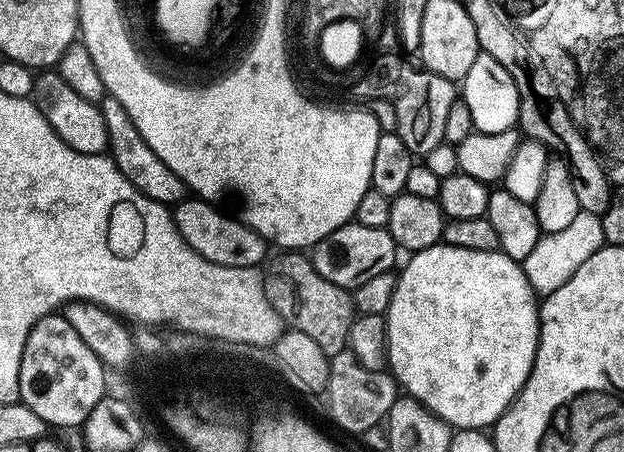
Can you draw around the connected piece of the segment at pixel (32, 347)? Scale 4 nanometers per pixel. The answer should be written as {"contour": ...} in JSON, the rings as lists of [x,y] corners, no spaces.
{"contour":[[[53,312],[40,320],[28,334],[18,372],[18,398],[38,412],[49,427],[80,428],[92,409],[106,396],[104,373],[104,363],[86,346],[75,328],[59,313]]]}

